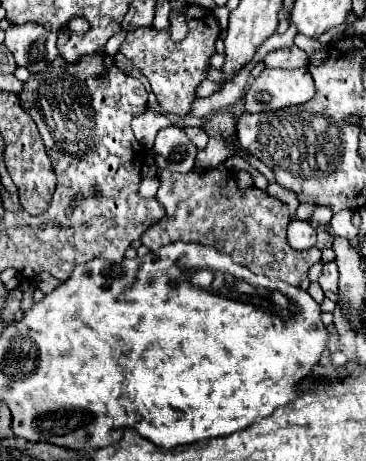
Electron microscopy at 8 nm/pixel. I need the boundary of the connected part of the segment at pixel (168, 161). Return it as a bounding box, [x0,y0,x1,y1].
[153,126,197,172]

